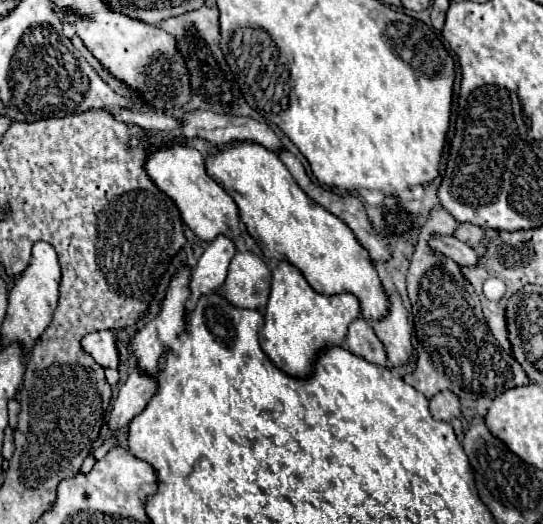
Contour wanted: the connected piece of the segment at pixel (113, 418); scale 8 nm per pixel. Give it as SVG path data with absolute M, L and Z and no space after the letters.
M134 369L126 383L120 387L118 397L112 405L110 417L108 417L108 429L110 433L116 433L118 429L126 427L152 399L156 393L156 381L142 375L140 369Z

